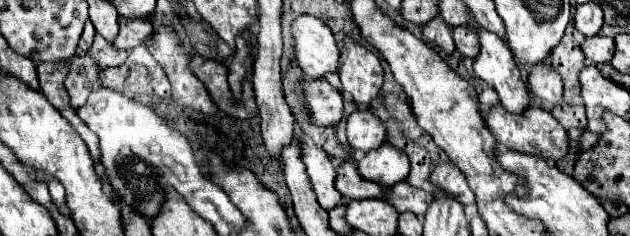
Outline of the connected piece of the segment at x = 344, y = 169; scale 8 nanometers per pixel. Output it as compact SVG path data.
M349 160L343 162L337 168L337 178L335 178L337 190L349 198L349 200L359 200L359 198L383 198L385 188L379 184L367 182L359 172L357 172L357 162Z

